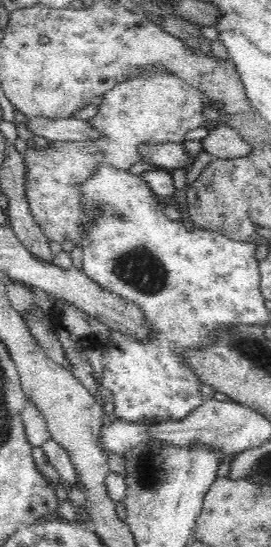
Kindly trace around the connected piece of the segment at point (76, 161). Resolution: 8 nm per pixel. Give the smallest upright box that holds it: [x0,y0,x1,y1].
[23,66,207,246]

